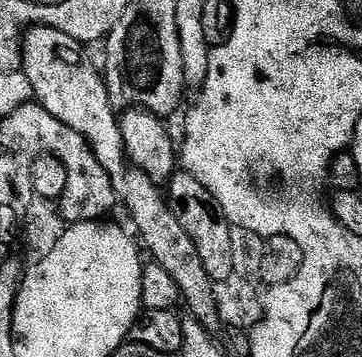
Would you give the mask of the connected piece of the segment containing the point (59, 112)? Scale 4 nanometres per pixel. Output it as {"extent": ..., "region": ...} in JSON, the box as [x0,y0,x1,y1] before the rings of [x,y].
{"extent":[21,25,221,331],"region":[[[32,25],[26,36],[23,37],[21,72],[29,79],[34,100],[38,105],[45,111],[49,111],[49,115],[53,115],[53,119],[61,119],[61,123],[65,123],[65,127],[73,127],[73,131],[77,131],[77,135],[81,135],[90,143],[95,158],[105,167],[105,171],[113,183],[118,204],[127,208],[127,213],[131,216],[132,223],[135,224],[134,232],[137,234],[142,248],[146,250],[149,257],[149,252],[151,252],[150,260],[154,264],[165,267],[165,271],[169,271],[169,275],[173,275],[173,281],[179,288],[182,304],[184,306],[187,304],[186,312],[190,316],[196,317],[209,331],[215,331],[215,328],[220,328],[221,325],[218,303],[215,298],[216,282],[211,280],[209,271],[205,271],[205,263],[201,263],[201,255],[197,252],[197,243],[193,243],[193,239],[189,239],[185,227],[181,227],[177,215],[173,215],[164,190],[156,182],[151,181],[149,175],[145,175],[145,171],[134,167],[129,168],[119,117],[115,108],[111,106],[104,74],[100,70],[99,73],[95,70],[95,65],[87,58],[87,53],[88,50],[79,42],[69,39],[69,35],[65,35],[65,31],[57,31],[48,25]]]}

